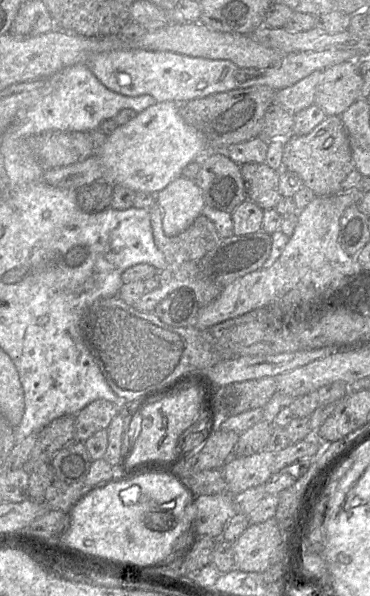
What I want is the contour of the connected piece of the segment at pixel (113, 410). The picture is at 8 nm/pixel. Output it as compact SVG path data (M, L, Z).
M107 400L89 403L76 414L74 440L85 442L100 430L107 429L111 420L119 414L119 407Z

